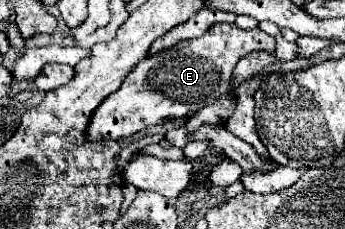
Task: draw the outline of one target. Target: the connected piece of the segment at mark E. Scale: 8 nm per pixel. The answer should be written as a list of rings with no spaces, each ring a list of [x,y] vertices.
[[[216,23],[202,37],[180,41],[172,49],[140,61],[124,79],[122,87],[106,97],[94,111],[88,125],[88,137],[92,141],[120,139],[164,121],[182,119],[188,113],[214,103],[228,91],[234,65],[244,55],[252,51],[274,51],[274,47],[274,37],[266,35],[258,27],[242,31],[234,23]]]

